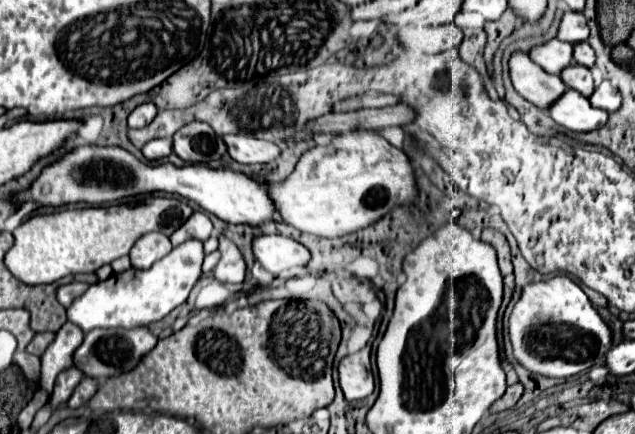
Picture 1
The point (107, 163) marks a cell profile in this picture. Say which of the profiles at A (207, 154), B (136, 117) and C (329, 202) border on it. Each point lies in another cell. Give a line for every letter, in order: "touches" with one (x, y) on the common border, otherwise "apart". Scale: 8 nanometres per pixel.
A: touches (196, 163)
B: apart
C: touches (272, 200)

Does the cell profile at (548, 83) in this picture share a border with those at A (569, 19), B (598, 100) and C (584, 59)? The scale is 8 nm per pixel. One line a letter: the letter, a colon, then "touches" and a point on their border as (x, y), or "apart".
A: apart
B: apart
C: apart

